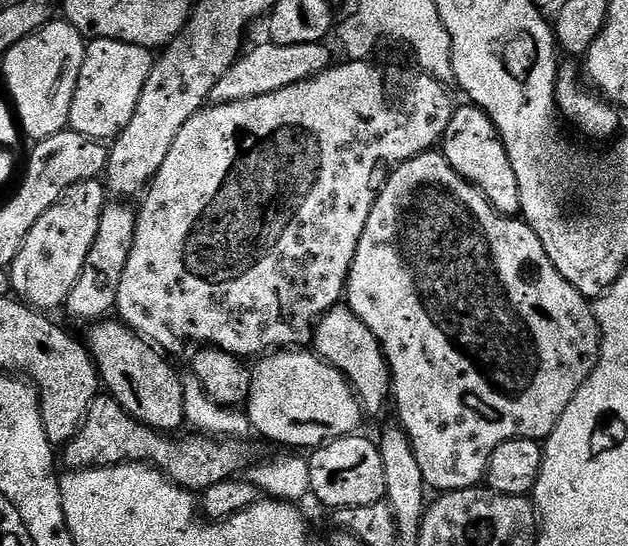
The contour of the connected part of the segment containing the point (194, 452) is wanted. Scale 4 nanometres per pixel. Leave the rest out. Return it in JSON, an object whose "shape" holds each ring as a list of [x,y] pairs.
{"shape":[[[97,396],[90,404],[76,435],[63,447],[62,462],[68,470],[82,470],[97,466],[122,466],[126,462],[138,462],[147,464],[160,471],[164,477],[175,482],[189,492],[203,492],[219,482],[225,482],[227,478],[237,477],[244,466],[244,450],[239,441],[221,440],[216,436],[196,436],[198,438],[184,438],[181,442],[175,442],[175,437],[167,433],[151,430],[149,426],[143,426],[137,418],[132,418],[111,396]]]}

